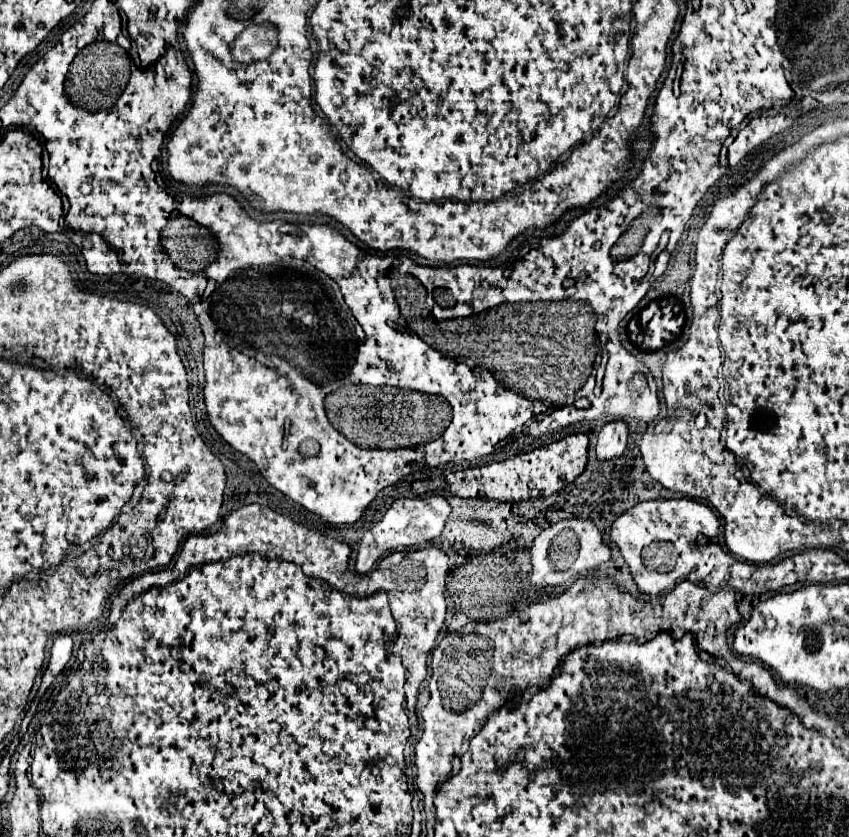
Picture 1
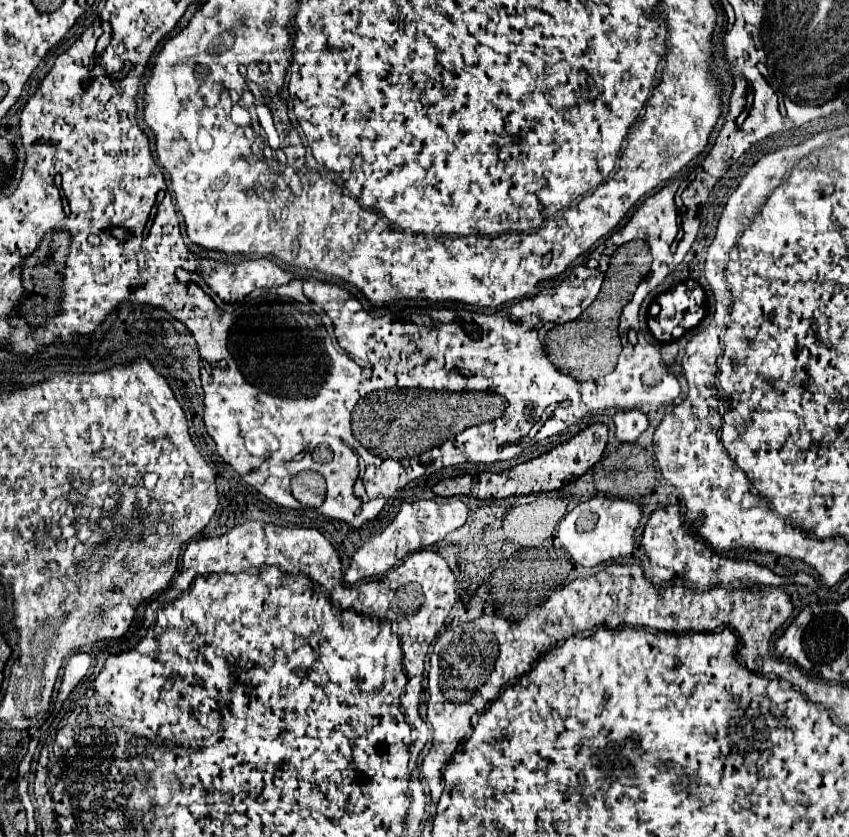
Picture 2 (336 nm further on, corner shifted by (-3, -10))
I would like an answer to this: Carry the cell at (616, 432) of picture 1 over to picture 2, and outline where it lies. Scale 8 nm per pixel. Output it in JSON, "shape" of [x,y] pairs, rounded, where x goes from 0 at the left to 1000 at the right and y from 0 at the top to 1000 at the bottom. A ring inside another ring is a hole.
{"shape":[[[750,489],[727,491],[722,496],[722,503],[727,510],[727,524],[736,527],[736,529],[748,527],[762,513],[762,498]]]}

